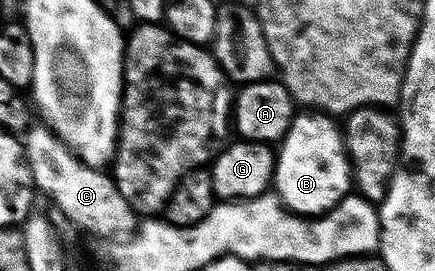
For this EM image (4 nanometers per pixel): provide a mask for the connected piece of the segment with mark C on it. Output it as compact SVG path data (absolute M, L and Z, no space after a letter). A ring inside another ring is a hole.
M33 125L25 133L23 147L35 187L48 194L72 223L96 238L126 236L137 229L137 215L114 185L113 177L83 163L48 127ZM38 148L50 148L50 152L42 152L42 156L38 156Z

